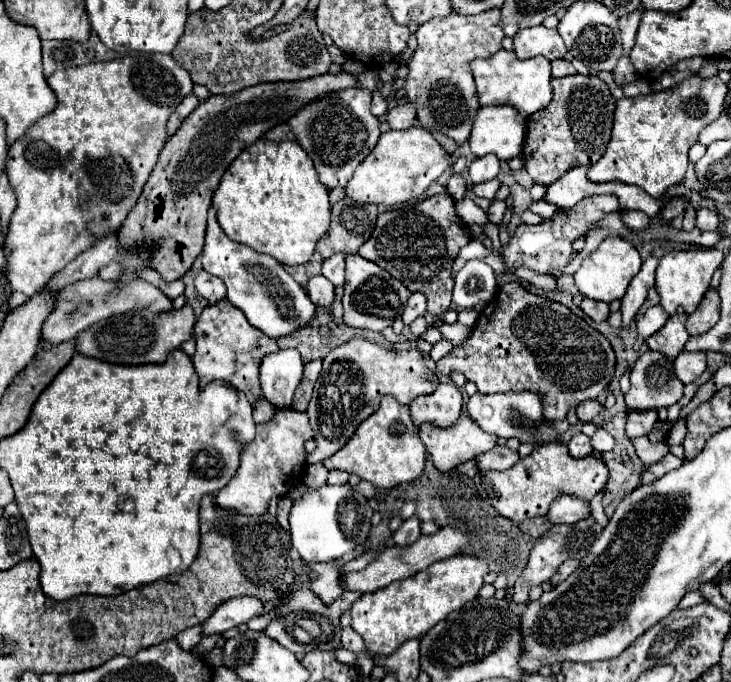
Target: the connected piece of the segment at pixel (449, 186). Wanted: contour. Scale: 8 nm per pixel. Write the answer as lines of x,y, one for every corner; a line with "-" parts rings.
452,174
446,182
446,190
452,200
462,200
466,196
466,180
460,174

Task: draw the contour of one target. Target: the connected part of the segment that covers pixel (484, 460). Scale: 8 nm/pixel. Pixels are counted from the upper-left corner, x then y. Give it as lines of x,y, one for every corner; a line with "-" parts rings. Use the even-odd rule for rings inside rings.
494,446
492,450
476,456
480,470
508,470
518,460
520,460
518,452
512,452
506,446

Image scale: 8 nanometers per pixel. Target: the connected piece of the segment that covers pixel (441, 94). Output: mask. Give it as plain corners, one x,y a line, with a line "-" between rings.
492,8
476,16
450,14
444,20
428,20
416,32
418,48
408,60
406,96
414,102
418,122
428,130
438,130
458,144
470,138
474,116
480,108
476,98
476,86
470,72
470,62
476,56
492,56
502,46
504,32
500,28
500,10

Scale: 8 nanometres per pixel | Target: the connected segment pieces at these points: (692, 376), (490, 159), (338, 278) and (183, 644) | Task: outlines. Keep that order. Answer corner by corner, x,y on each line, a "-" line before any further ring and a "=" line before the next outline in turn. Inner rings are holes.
682,352
674,360
674,376
682,384
694,382
706,370
706,354
704,352
=
488,154
488,156
476,158
476,160
470,164
472,184
478,184
478,182
486,182
486,180
496,178
498,170
500,170
500,160
498,160
496,156
=
338,252
336,256
330,256
324,260
322,264
322,274
334,284
334,286
342,286
344,284
344,262
346,262
344,252
=
198,626
198,628
184,630
180,636
176,636
176,642
178,642
178,646
182,650
188,650
190,652
200,642
200,638
202,638
202,632
200,632
200,626

